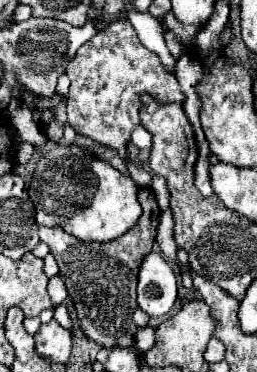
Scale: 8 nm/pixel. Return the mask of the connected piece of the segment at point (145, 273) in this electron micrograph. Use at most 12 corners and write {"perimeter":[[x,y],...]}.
{"perimeter":[[159,252],[139,268],[137,304],[149,316],[167,314],[177,278]]}

